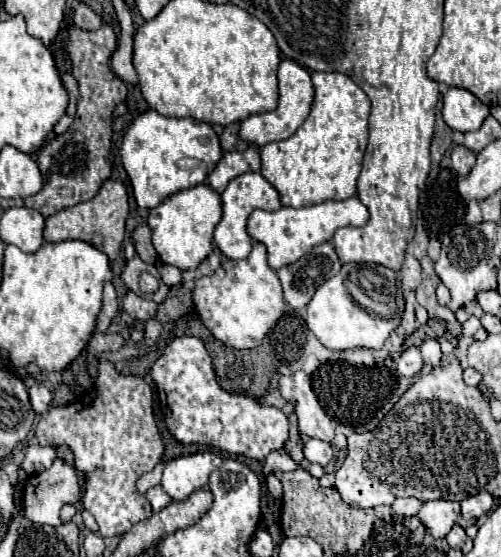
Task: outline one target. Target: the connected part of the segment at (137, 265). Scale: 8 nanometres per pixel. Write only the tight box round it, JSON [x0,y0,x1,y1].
[121,255,157,293]

